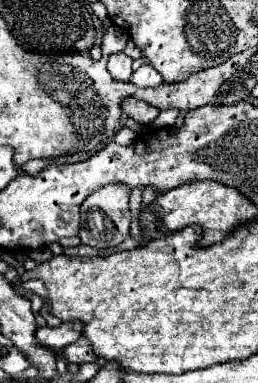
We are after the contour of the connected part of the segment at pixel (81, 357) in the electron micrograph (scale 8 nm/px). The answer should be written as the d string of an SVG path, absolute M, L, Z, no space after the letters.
M80 337L76 343L64 347L58 355L62 355L66 363L76 363L76 365L80 365L80 363L90 363L90 361L98 361L96 355L92 353L90 343L88 343L84 337Z

